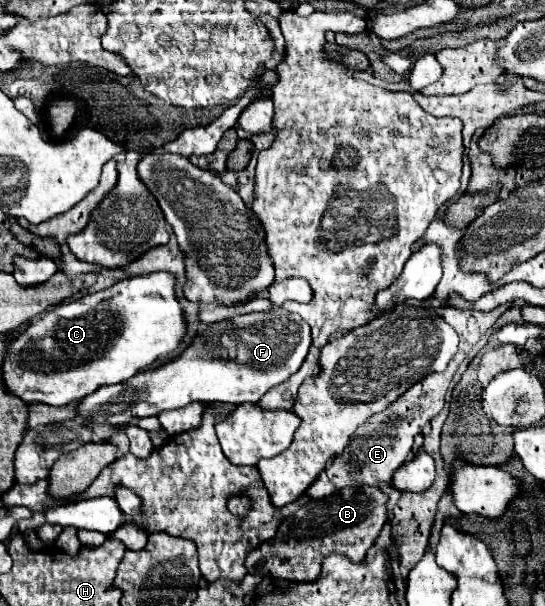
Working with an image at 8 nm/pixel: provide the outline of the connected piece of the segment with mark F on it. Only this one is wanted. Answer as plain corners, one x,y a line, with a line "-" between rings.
272,308
268,312
256,312
256,314
244,314
244,316
220,320
210,324
206,330
198,332
192,338
192,344
172,362
166,362
160,368
154,368
148,372
138,372
126,382
98,388
92,396
86,396
80,402
78,414
86,420
108,422
108,424
128,424
136,418
156,416
162,410
176,410
196,400
206,404
258,402
270,388
286,382
300,368
300,364
308,354
310,342
312,342
310,326
298,314
286,312
284,308

